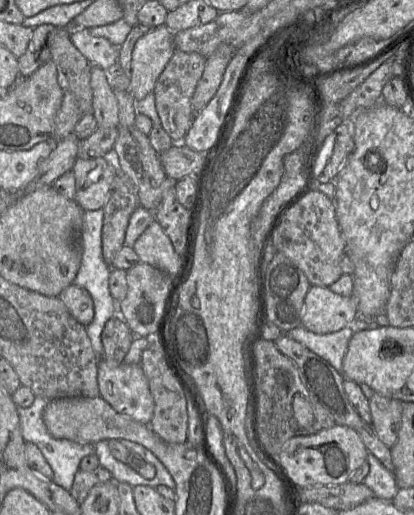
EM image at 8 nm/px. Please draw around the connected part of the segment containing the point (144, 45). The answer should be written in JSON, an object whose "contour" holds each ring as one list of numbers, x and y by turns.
{"contour":[[165,25,139,38,132,51,129,92,136,101,153,92,155,83,175,51,173,32]]}

